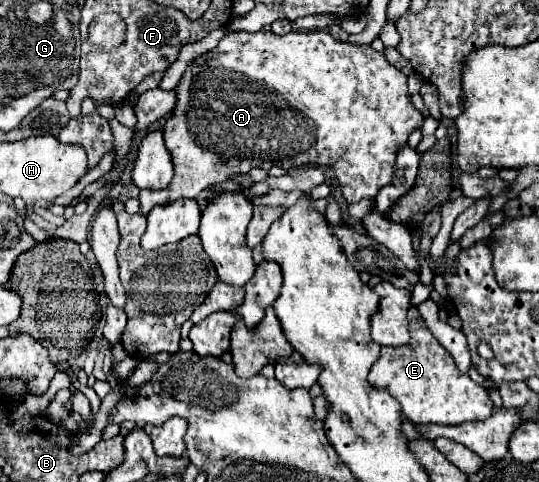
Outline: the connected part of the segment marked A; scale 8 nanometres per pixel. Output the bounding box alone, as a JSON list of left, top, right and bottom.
[139,32,423,216]

